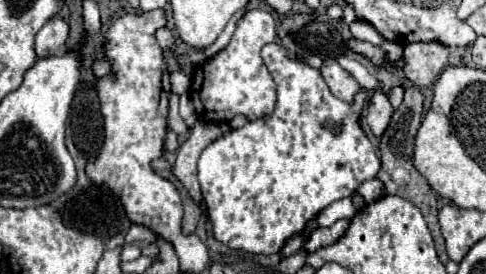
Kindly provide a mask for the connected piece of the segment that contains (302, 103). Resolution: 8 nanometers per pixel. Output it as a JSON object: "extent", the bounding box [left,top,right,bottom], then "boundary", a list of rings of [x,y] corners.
{"extent":[197,44,379,254],"boundary":[[[279,44],[263,48],[263,62],[277,84],[277,106],[267,118],[247,122],[243,128],[211,142],[199,158],[197,178],[207,206],[207,218],[213,236],[229,248],[251,254],[279,254],[281,246],[295,234],[301,234],[305,224],[315,218],[331,202],[351,196],[365,180],[379,172],[379,158],[359,126],[359,114],[367,92],[355,96],[355,104],[347,104],[331,94],[321,72],[295,58],[295,54]]]}

